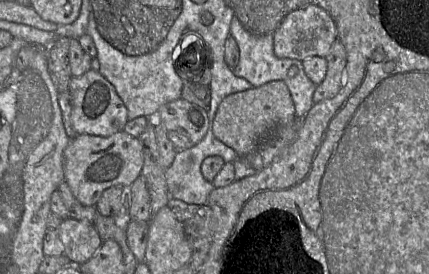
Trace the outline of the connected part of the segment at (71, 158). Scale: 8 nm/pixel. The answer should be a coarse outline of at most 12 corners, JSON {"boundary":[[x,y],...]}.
{"boundary":[[77,134],[64,177],[94,206],[115,185],[130,187],[144,157],[138,137]]}

